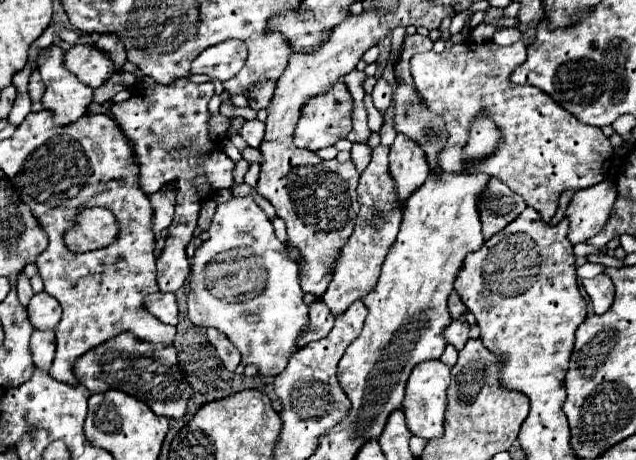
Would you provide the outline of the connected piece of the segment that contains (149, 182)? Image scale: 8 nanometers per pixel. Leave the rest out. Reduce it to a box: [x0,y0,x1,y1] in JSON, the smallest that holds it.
[110,79,234,291]

